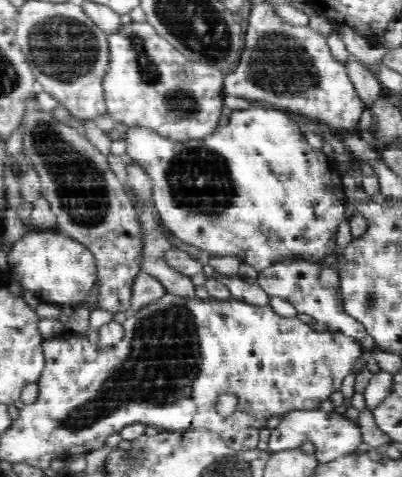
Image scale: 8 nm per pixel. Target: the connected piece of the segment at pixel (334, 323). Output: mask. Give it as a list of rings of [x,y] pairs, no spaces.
[[[286,258],[278,260],[272,266],[260,272],[256,284],[262,288],[270,297],[279,297],[291,303],[299,313],[311,315],[320,323],[326,323],[327,329],[336,331],[354,339],[364,339],[367,329],[363,322],[348,314],[343,308],[343,292],[340,288],[339,273],[334,269],[320,267],[315,260],[308,258]]]

